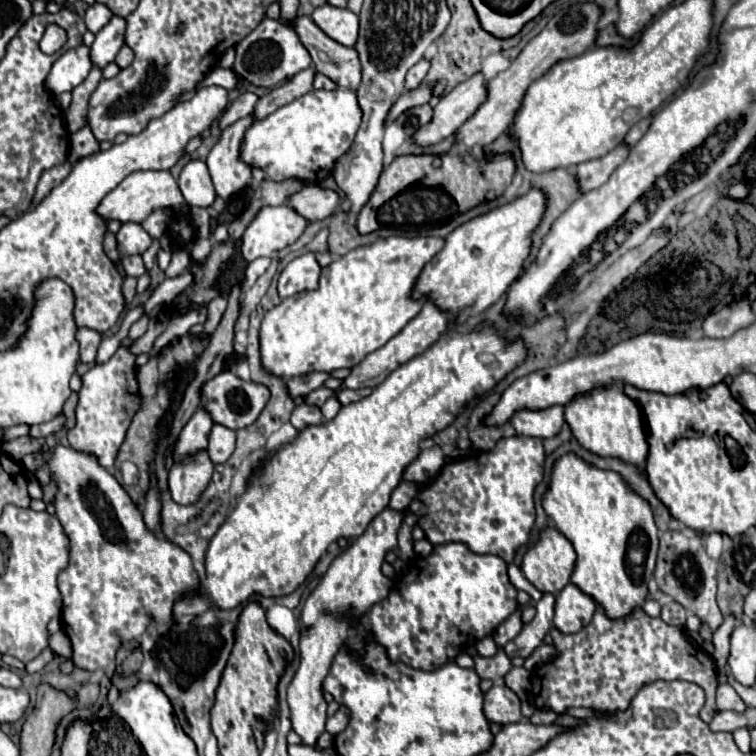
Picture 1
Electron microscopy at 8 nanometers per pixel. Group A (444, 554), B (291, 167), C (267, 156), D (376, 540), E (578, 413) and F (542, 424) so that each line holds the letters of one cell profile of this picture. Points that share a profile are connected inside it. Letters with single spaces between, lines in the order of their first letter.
A
B C
D
E
F

